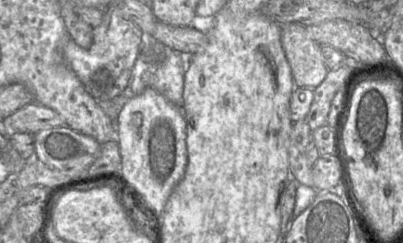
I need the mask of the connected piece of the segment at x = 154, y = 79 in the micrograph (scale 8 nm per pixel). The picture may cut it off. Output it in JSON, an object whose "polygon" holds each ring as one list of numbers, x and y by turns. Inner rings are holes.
{"polygon":[[165,48,163,61,147,61,139,54,124,94,131,98,147,88,154,88,171,103,182,108,184,74,181,52]]}

